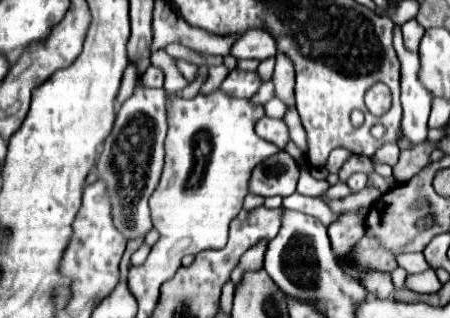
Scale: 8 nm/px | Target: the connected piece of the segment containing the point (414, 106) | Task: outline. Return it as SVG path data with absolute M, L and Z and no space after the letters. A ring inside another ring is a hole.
M395 26L393 36L395 52L401 62L401 104L403 104L403 136L413 144L419 144L427 138L427 118L431 110L431 92L423 88L419 80L419 54L409 52L401 40L401 28Z

